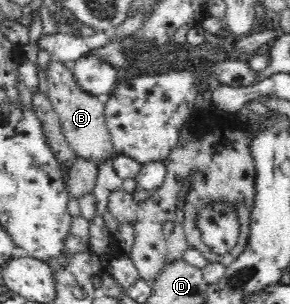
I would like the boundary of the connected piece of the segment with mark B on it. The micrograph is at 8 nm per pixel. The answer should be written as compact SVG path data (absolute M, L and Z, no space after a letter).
M54 58L49 61L44 71L45 85L47 85L46 94L59 116L62 133L77 157L81 156L93 160L98 165L109 153L112 152L116 156L104 118L105 101L104 98L91 95L81 88L77 84L75 76L71 74L70 66L70 63L59 62Z

